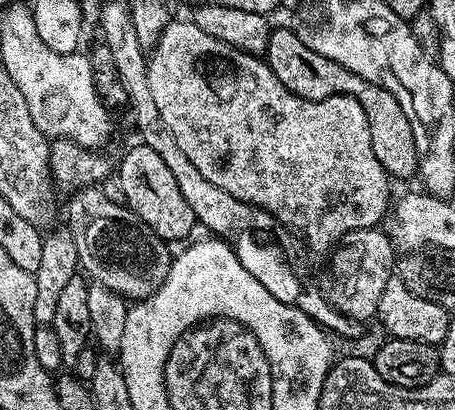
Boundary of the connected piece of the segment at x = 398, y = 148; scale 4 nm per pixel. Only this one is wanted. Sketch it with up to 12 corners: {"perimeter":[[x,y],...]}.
{"perimeter":[[273,30],[268,67],[303,99],[349,95],[366,109],[374,157],[417,174],[414,133],[385,87]]}

